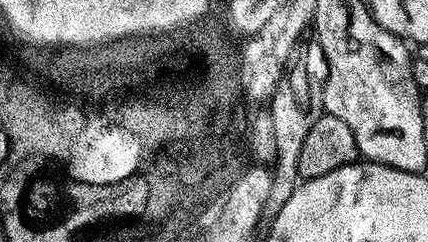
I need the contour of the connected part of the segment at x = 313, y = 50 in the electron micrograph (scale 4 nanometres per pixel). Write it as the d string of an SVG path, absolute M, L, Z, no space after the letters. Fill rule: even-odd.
M315 41L309 43L300 66L291 68L288 82L281 84L270 100L272 105L275 104L273 113L270 113L270 122L274 127L271 140L276 149L275 160L278 166L280 165L278 173L281 178L293 181L299 178L298 158L306 134L310 133L314 121L324 111L324 85L329 73L329 65L320 43Z

